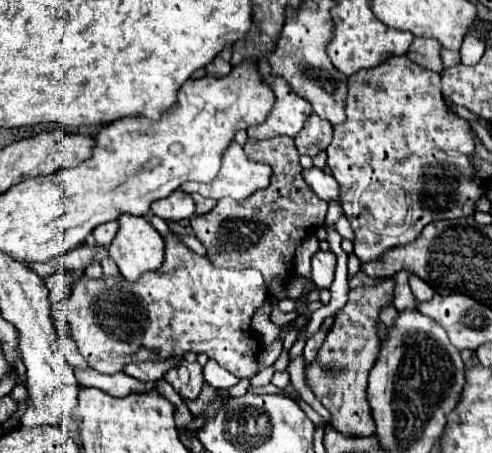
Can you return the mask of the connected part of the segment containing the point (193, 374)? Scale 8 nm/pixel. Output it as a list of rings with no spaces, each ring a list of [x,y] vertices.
[[[195,361],[195,363],[187,363],[185,365],[189,371],[189,380],[181,381],[179,379],[179,369],[173,367],[169,369],[169,373],[165,373],[165,381],[173,385],[173,389],[183,397],[183,399],[197,399],[197,395],[201,393],[203,387],[203,367]]]

